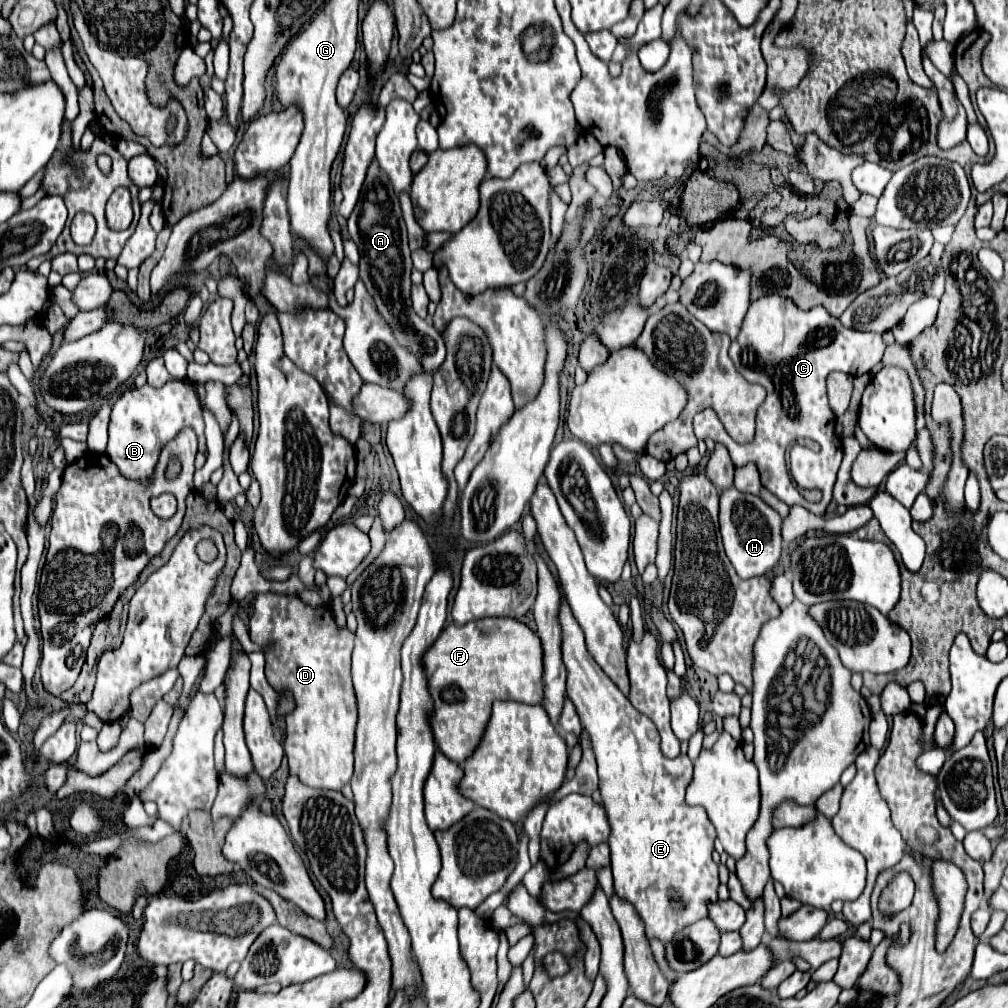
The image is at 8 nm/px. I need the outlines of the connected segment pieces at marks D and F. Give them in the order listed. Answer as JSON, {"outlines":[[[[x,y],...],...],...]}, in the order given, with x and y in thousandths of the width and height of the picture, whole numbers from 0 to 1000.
{"outlines":[[[[263,587],[255,589],[253,609],[247,617],[249,635],[263,647],[263,671],[265,677],[279,688],[289,688],[293,702],[285,708],[285,730],[283,748],[287,752],[289,768],[309,782],[338,784],[346,778],[351,766],[352,722],[355,714],[353,691],[348,673],[348,645],[352,641],[352,629],[340,621],[336,623],[330,615],[326,601],[307,601],[293,589]]],[[[477,613],[477,615],[471,615],[471,617],[465,617],[461,621],[453,621],[453,619],[445,619],[439,629],[434,633],[434,637],[424,645],[422,653],[420,653],[420,659],[422,659],[422,667],[424,667],[424,673],[426,673],[426,685],[428,685],[428,690],[432,694],[432,708],[428,712],[428,720],[430,720],[430,728],[432,728],[432,736],[434,736],[434,742],[443,750],[447,752],[449,756],[453,758],[459,758],[463,752],[467,752],[469,744],[475,740],[477,736],[477,730],[481,728],[481,722],[483,722],[483,716],[487,712],[487,700],[491,694],[508,694],[513,696],[519,696],[522,698],[537,698],[539,696],[539,641],[535,641],[535,631],[523,621],[519,619],[517,615],[511,615],[511,613]]]]}

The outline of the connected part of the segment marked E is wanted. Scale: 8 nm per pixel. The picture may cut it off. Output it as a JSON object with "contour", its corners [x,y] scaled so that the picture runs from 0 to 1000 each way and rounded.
{"contour":[[[557,597],[555,609],[559,621],[559,657],[563,663],[563,688],[572,702],[576,718],[586,730],[588,746],[594,760],[594,784],[606,813],[606,861],[610,873],[610,887],[616,893],[622,893],[632,903],[634,911],[640,917],[640,929],[644,933],[652,931],[664,935],[670,925],[689,917],[695,911],[701,911],[701,899],[711,895],[713,867],[711,857],[705,851],[709,821],[703,815],[695,800],[684,800],[680,796],[680,784],[688,772],[688,756],[684,750],[660,752],[654,744],[654,726],[650,718],[632,706],[610,677],[588,657],[582,649],[578,625],[566,609],[563,597]]]}

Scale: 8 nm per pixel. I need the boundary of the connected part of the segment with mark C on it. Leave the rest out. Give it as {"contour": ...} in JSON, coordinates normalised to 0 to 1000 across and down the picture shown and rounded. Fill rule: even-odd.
{"contour":[[[761,292],[743,304],[737,325],[723,345],[723,353],[731,369],[743,379],[757,381],[757,385],[761,383],[761,395],[757,405],[753,405],[749,437],[745,440],[727,438],[709,407],[697,407],[689,413],[689,433],[695,437],[703,433],[707,438],[717,438],[729,462],[751,458],[755,480],[781,502],[793,500],[803,508],[818,508],[824,498],[826,476],[820,478],[816,494],[812,484],[793,484],[783,466],[784,447],[789,442],[807,448],[814,447],[814,452],[822,452],[824,462],[830,462],[832,466],[836,442],[828,429],[828,411],[820,399],[820,373],[824,369],[838,369],[844,373],[860,371],[870,359],[874,359],[876,349],[878,339],[874,331],[838,325],[816,304],[793,308],[785,296]]]}

